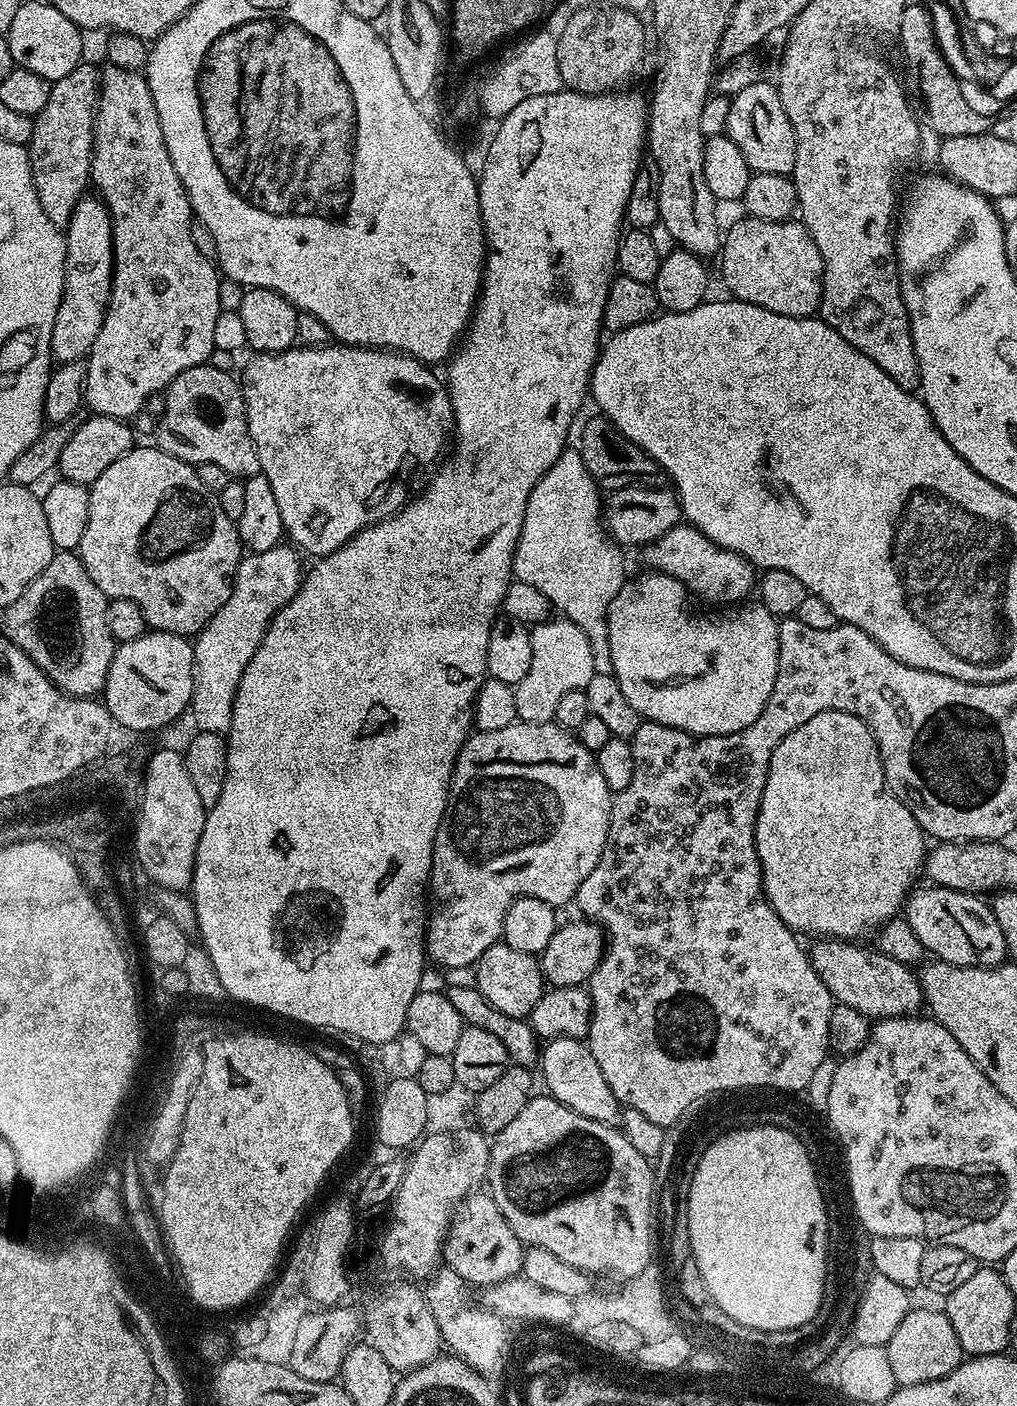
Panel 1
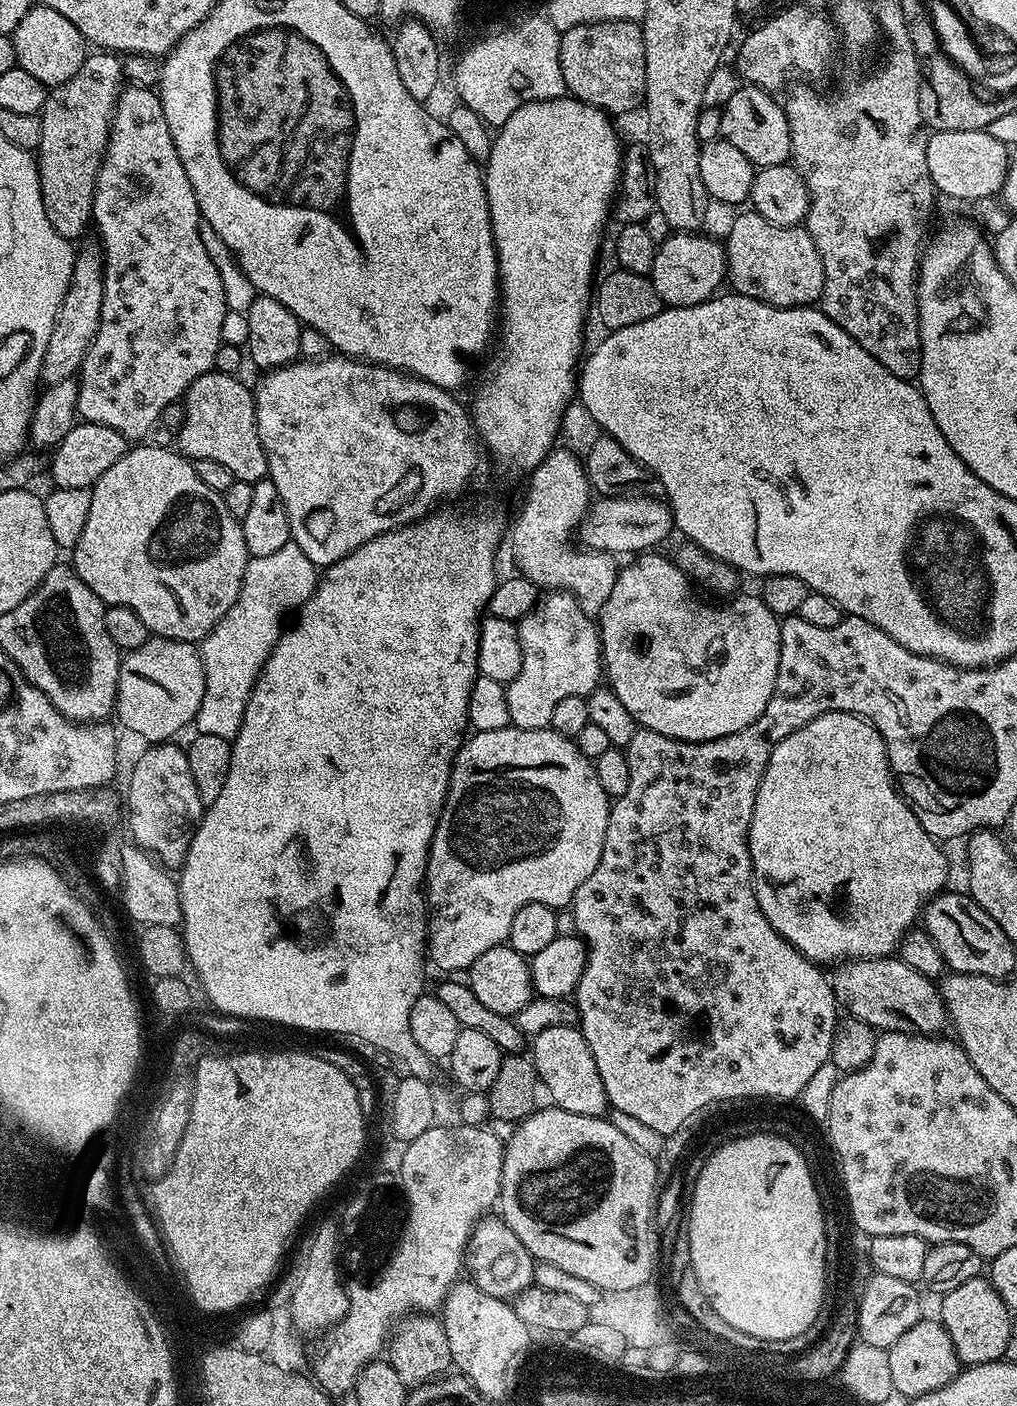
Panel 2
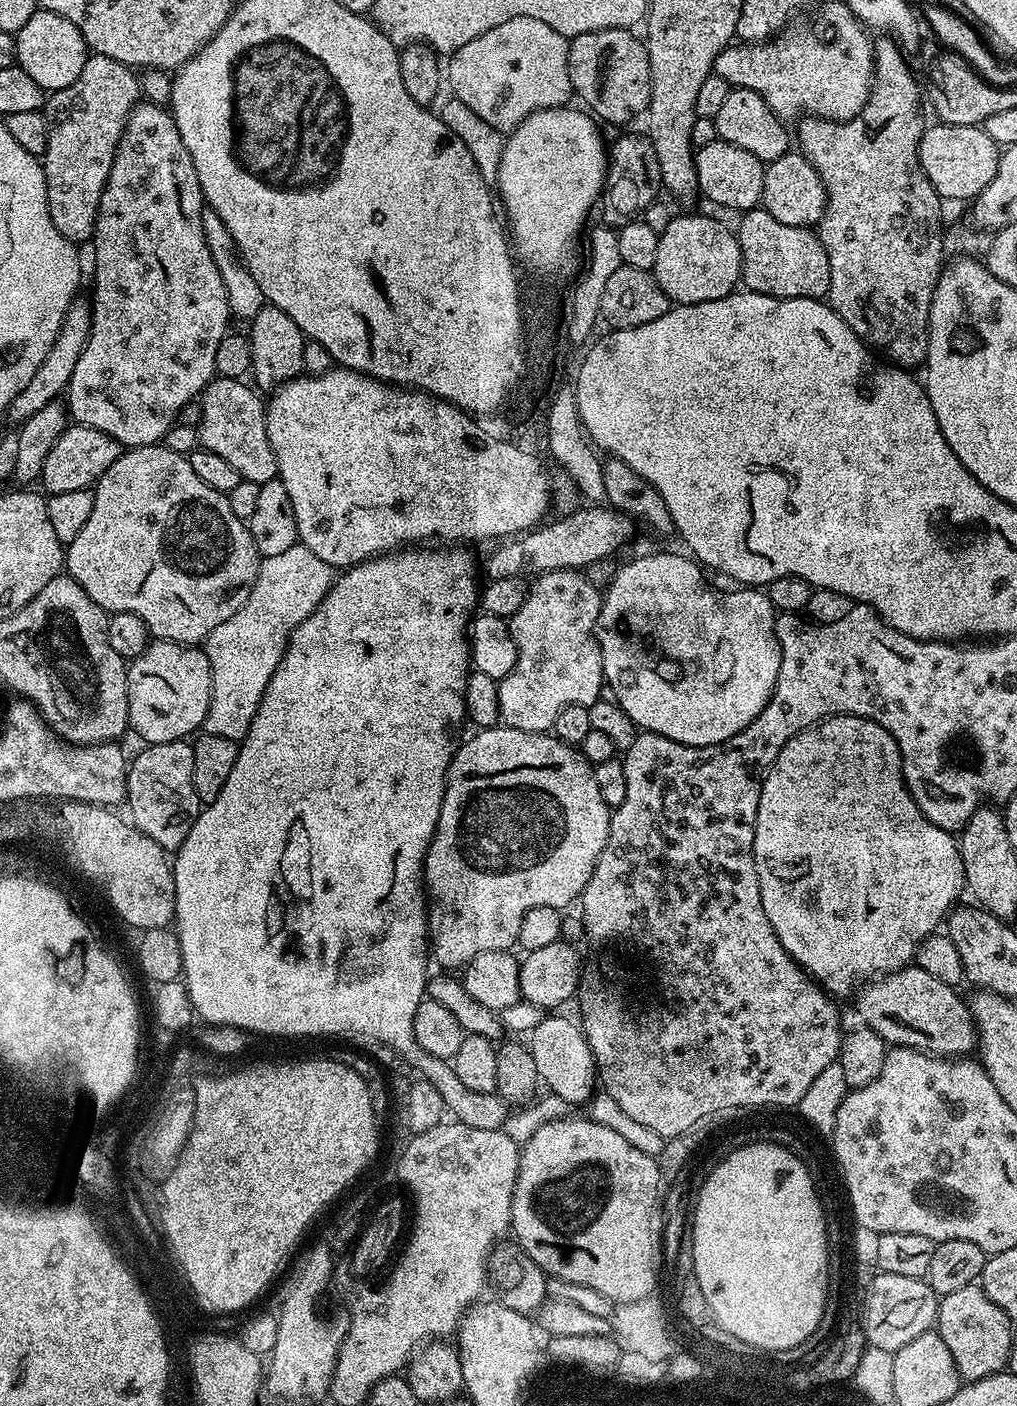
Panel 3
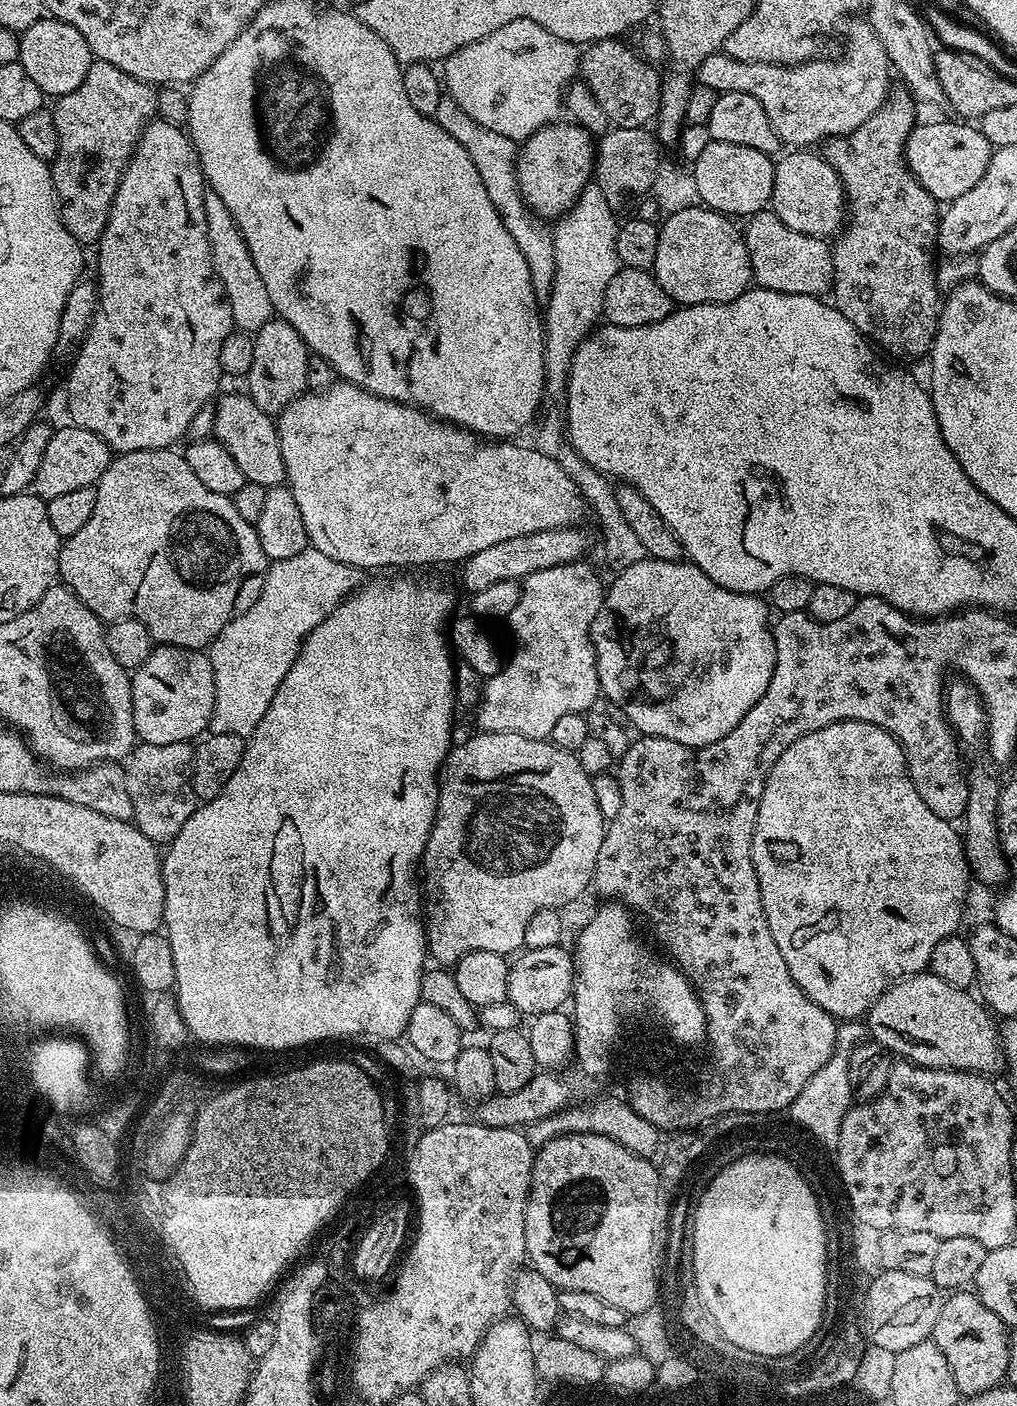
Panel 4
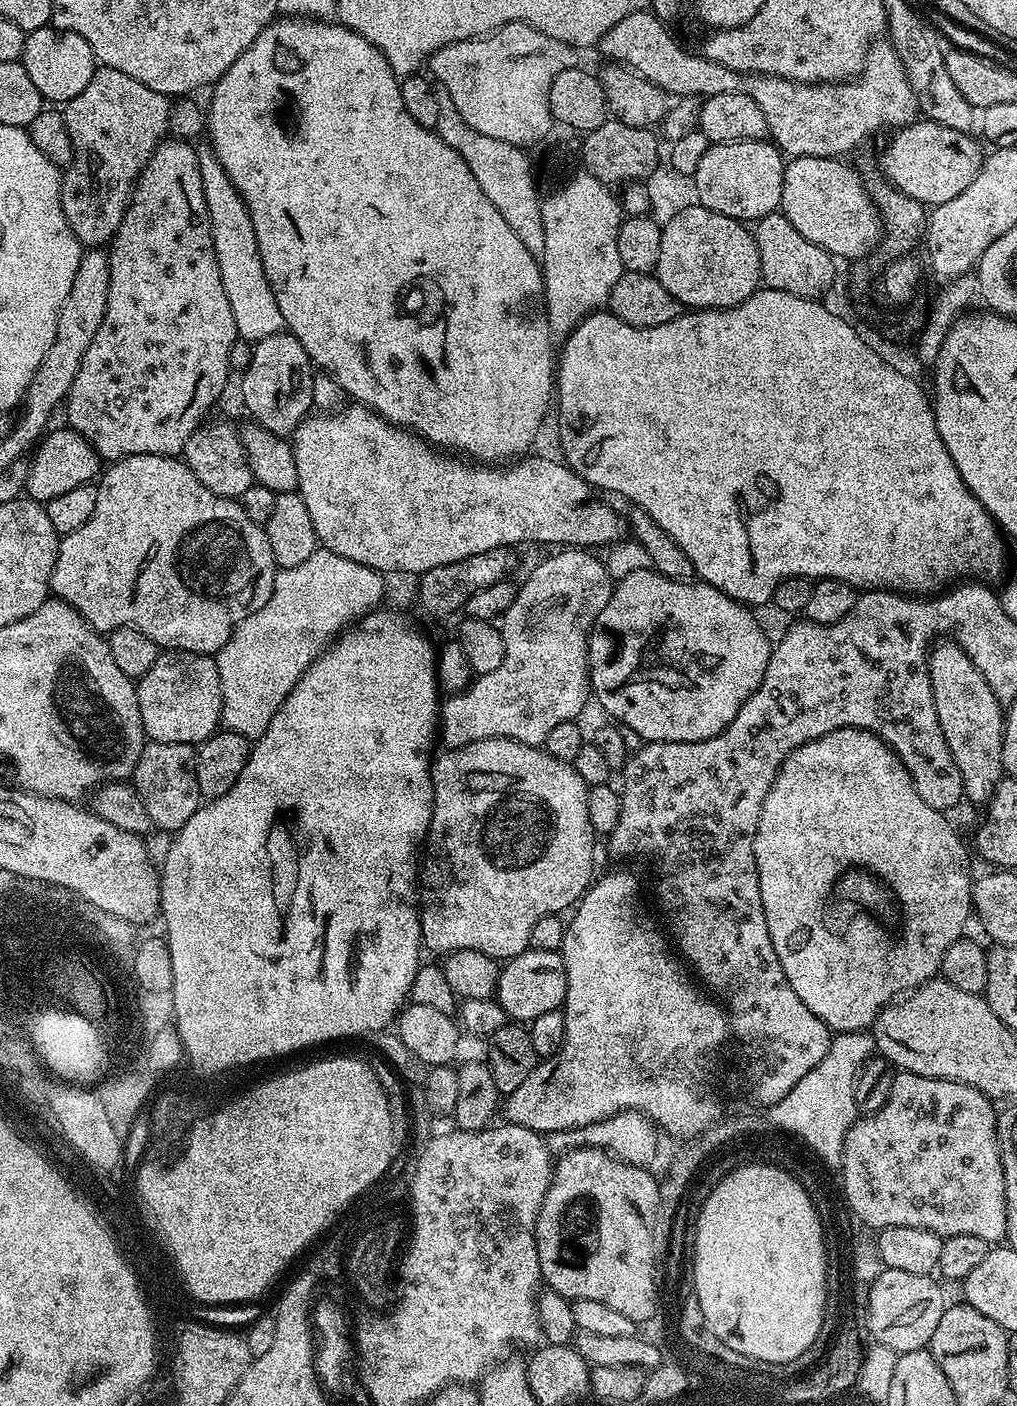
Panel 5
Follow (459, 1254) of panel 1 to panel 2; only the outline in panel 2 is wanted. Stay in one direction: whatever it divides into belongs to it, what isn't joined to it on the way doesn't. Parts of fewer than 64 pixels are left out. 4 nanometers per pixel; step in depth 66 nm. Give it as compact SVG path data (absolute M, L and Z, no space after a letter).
M489 1214L477 1223L468 1240L466 1253L466 1272L471 1283L479 1286L483 1292L499 1300L511 1301L513 1298L533 1287L536 1278L537 1261L532 1259L530 1250L518 1242L518 1234L510 1230L503 1218Z

